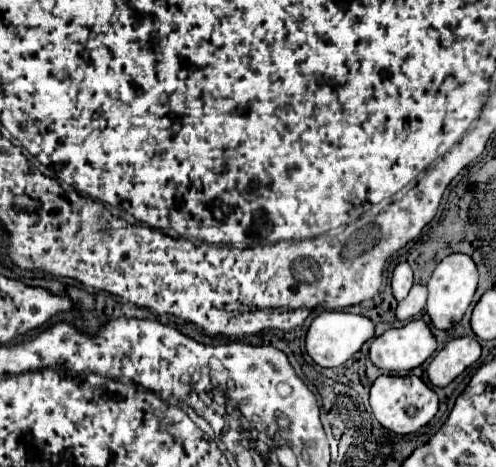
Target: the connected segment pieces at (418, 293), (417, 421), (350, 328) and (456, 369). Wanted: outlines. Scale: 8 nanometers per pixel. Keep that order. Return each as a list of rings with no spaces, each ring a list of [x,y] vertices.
[[[416,284],[416,286],[412,286],[410,294],[398,304],[398,308],[396,308],[396,318],[398,318],[400,322],[404,322],[404,320],[416,316],[424,306],[426,306],[426,286]]]
[[[380,376],[370,388],[370,406],[384,428],[396,434],[412,434],[436,416],[438,396],[418,376]]]
[[[322,312],[312,320],[306,332],[306,352],[318,366],[336,368],[342,366],[348,358],[352,358],[370,338],[374,338],[372,320],[350,312]]]
[[[470,336],[454,338],[428,364],[428,370],[426,370],[428,380],[436,388],[444,388],[478,358],[480,358],[480,344],[476,338],[470,338]]]

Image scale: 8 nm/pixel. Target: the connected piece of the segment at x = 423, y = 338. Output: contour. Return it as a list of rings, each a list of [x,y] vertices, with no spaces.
[[[412,320],[402,328],[386,330],[370,344],[370,360],[376,368],[392,374],[410,372],[424,364],[436,350],[436,340],[422,320]]]

